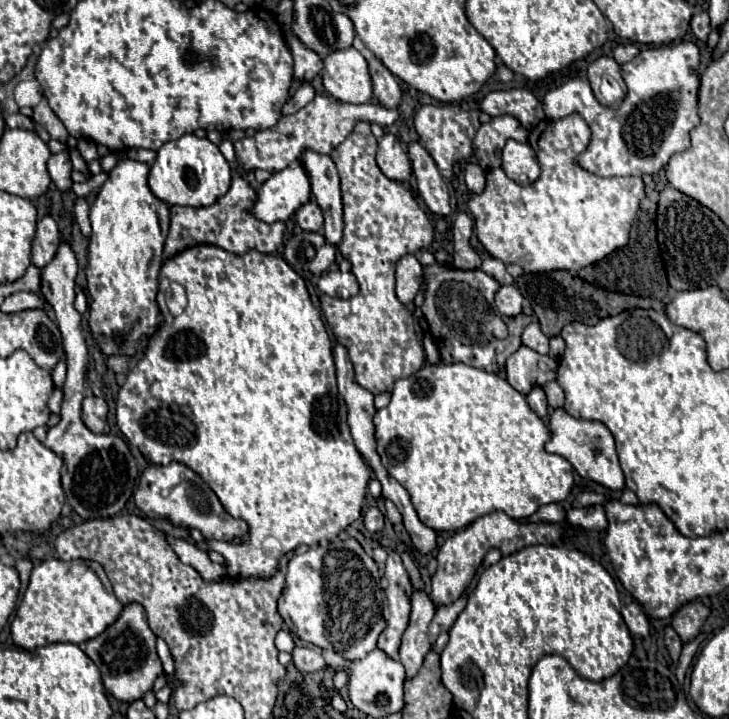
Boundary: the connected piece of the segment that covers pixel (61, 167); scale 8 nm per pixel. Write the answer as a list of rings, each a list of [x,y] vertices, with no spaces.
[[[60,151],[48,159],[48,173],[60,191],[64,191],[72,185],[72,181],[70,181],[72,163],[68,157],[68,151]]]

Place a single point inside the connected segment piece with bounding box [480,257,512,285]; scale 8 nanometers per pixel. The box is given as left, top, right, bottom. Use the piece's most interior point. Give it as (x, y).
(494, 267)

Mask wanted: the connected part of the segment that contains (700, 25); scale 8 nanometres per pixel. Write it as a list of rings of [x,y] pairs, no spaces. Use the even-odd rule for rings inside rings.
[[[702,11],[702,13],[694,15],[694,19],[692,19],[690,27],[692,27],[692,33],[694,33],[694,37],[696,37],[696,39],[706,41],[706,39],[708,39],[708,35],[710,35],[710,31],[712,31],[712,27],[710,27],[710,19],[708,19],[708,13],[706,13],[706,11]]]

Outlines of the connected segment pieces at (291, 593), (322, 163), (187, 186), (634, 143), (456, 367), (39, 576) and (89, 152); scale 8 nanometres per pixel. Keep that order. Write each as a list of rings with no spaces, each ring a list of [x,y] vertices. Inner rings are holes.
[[[352,537],[344,541],[334,539],[328,543],[328,547],[311,547],[302,544],[294,551],[294,557],[288,561],[286,585],[278,601],[278,611],[288,631],[300,637],[302,641],[312,643],[320,649],[332,649],[342,657],[346,657],[348,661],[362,659],[376,649],[378,635],[386,627],[386,621],[382,617],[382,589],[380,589],[378,567],[374,559],[366,555],[360,543]]]
[[[306,151],[300,159],[310,175],[312,195],[324,213],[324,235],[330,243],[340,245],[342,241],[342,199],[340,199],[340,177],[334,161],[328,155]]]
[[[182,135],[178,139],[166,141],[158,151],[150,167],[148,185],[152,193],[170,205],[188,205],[188,207],[208,207],[218,197],[226,195],[232,181],[232,167],[220,153],[218,145],[200,139],[196,135]]]
[[[682,41],[662,47],[648,47],[642,49],[636,59],[622,65],[622,75],[628,87],[626,99],[620,103],[618,109],[602,107],[596,97],[592,95],[590,83],[586,79],[570,79],[568,83],[560,85],[554,91],[548,91],[542,99],[544,113],[548,119],[562,119],[566,115],[578,113],[590,127],[592,139],[586,151],[576,159],[576,163],[598,175],[598,177],[620,177],[620,175],[644,175],[644,173],[658,173],[672,155],[686,151],[690,147],[690,131],[700,123],[696,101],[698,101],[698,63],[700,63],[700,51],[694,43]]]
[[[464,363],[424,365],[412,377],[398,379],[388,407],[376,413],[374,425],[382,465],[408,491],[420,521],[434,531],[458,531],[494,511],[526,519],[542,505],[564,501],[574,485],[572,465],[544,449],[552,433],[528,407],[526,397],[500,375],[478,367]]]
[[[50,559],[32,569],[28,589],[16,609],[10,631],[14,643],[28,651],[58,641],[80,645],[98,637],[106,627],[110,627],[120,617],[122,609],[124,607],[116,599],[112,585],[102,583],[98,573],[86,567],[86,563],[64,563],[60,559]]]
[[[78,139],[78,151],[82,153],[82,157],[86,161],[92,161],[92,159],[98,159],[98,153],[96,153],[96,143],[92,139]]]

